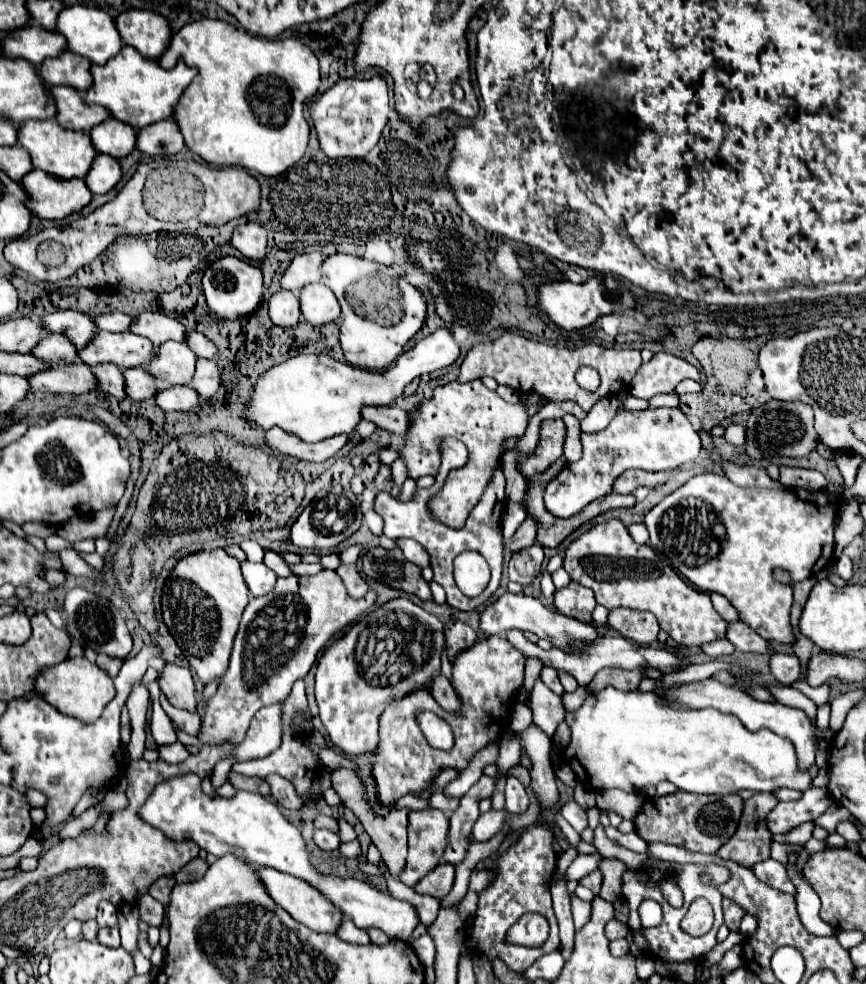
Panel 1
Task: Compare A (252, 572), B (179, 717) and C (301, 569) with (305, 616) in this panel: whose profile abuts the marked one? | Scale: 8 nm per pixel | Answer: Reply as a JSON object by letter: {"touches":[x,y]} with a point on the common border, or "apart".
{"A":{"touches":[268,592]},"B":{"touches":[199,727]},"C":{"touches":[307,575]}}

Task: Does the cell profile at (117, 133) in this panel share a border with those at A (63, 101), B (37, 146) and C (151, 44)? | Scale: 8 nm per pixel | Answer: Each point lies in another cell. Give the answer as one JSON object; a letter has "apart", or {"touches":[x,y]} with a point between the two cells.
{"A":{"touches":[99,123]},"B":{"touches":[92,142]},"C":"apart"}

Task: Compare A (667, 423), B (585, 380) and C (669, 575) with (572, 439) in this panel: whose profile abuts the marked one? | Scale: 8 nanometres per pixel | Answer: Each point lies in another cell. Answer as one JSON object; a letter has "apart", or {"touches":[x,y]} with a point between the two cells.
{"A":{"touches":[582,450]},"B":"apart","C":"apart"}

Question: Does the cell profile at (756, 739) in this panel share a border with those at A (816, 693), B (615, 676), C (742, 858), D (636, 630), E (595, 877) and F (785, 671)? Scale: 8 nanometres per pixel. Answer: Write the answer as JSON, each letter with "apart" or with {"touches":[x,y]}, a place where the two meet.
{"A":"apart","B":{"touches":[613,686]},"C":{"touches":[764,791]},"D":"apart","E":"apart","F":"apart"}

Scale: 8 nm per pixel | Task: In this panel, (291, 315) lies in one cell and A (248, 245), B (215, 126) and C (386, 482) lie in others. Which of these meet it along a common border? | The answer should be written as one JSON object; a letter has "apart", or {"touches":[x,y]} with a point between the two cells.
{"A":"apart","B":"apart","C":"apart"}

